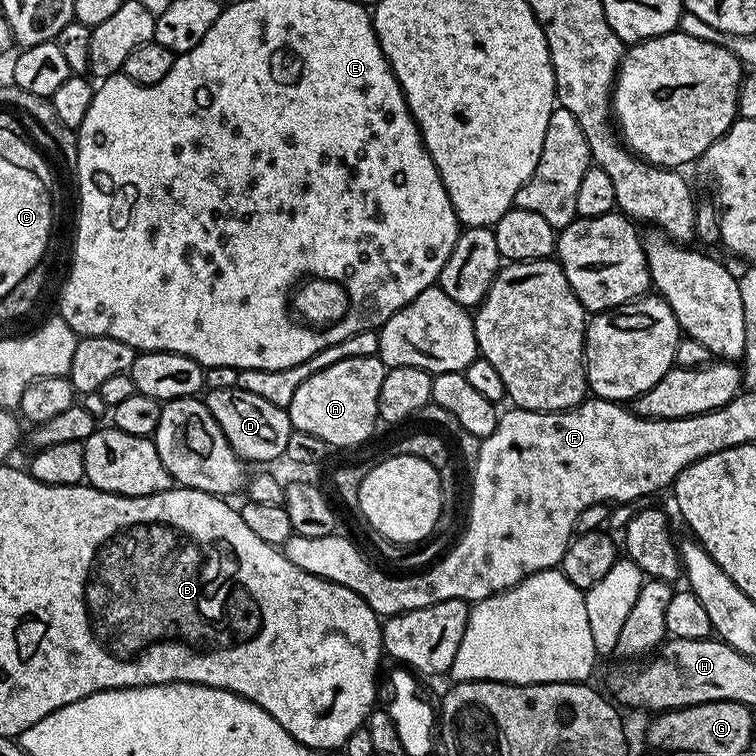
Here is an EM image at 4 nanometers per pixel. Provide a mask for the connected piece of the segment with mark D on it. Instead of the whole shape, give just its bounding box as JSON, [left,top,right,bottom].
[206,387,294,466]

